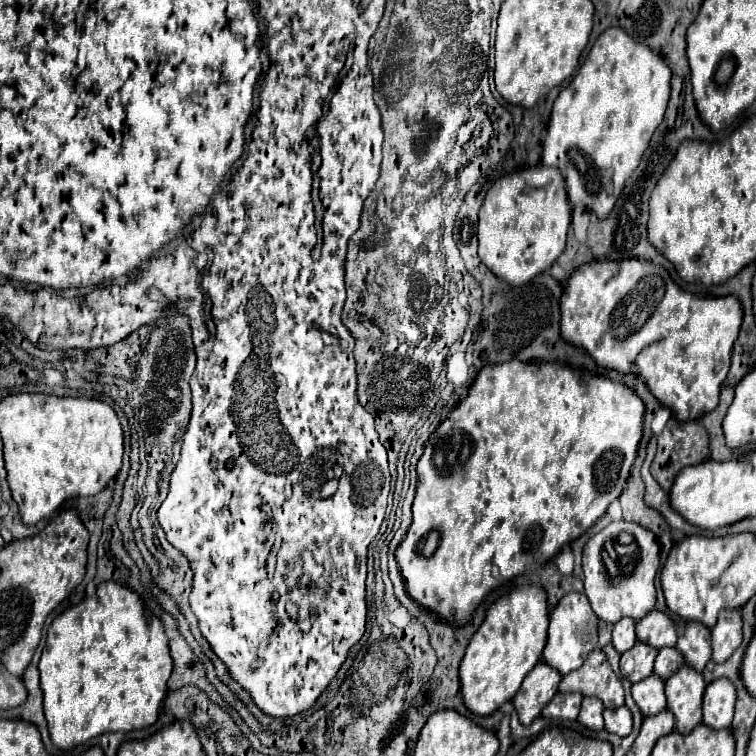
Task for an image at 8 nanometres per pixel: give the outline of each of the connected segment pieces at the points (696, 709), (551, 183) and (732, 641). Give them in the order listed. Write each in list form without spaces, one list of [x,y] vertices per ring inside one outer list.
[[[686,665],[666,681],[668,711],[676,717],[676,731],[686,735],[702,721],[704,689],[706,683],[702,675]]]
[[[522,167],[500,177],[486,193],[478,215],[478,257],[500,279],[510,285],[528,283],[534,275],[550,269],[566,247],[566,233],[572,223],[572,207],[566,199],[566,181],[560,171],[538,167]]]
[[[722,611],[712,627],[712,659],[716,663],[726,661],[742,643],[742,617],[740,611]]]

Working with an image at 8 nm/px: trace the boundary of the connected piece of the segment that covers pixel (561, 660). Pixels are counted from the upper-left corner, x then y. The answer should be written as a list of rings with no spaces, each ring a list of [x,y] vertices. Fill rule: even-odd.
[[[568,593],[560,599],[560,603],[550,613],[550,631],[548,631],[548,643],[544,647],[542,659],[546,665],[560,671],[560,675],[566,675],[574,669],[578,669],[586,655],[596,647],[598,641],[598,617],[594,615],[588,599],[582,593]]]

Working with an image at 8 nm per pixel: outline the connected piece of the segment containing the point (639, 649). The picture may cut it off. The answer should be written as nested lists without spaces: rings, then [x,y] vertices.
[[[636,643],[630,651],[622,653],[622,657],[620,657],[622,677],[630,679],[632,683],[638,683],[640,679],[652,675],[652,665],[654,665],[656,653],[658,653],[658,649],[646,645],[646,643]]]

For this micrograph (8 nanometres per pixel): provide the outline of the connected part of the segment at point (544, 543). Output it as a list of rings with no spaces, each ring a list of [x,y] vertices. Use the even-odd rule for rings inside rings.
[[[508,361],[500,365],[486,365],[480,369],[476,381],[472,383],[468,397],[460,401],[460,405],[440,423],[440,427],[430,435],[424,453],[418,461],[418,489],[416,499],[412,503],[412,525],[396,549],[396,561],[400,567],[400,573],[406,583],[406,591],[414,601],[418,601],[428,611],[436,613],[438,617],[450,621],[450,623],[466,623],[478,603],[484,599],[486,593],[490,593],[494,587],[498,587],[506,579],[516,579],[518,585],[534,583],[532,577],[536,571],[540,571],[542,565],[554,563],[556,553],[562,545],[574,541],[582,535],[588,527],[592,527],[608,509],[608,505],[622,493],[624,483],[630,475],[630,467],[636,459],[636,449],[642,439],[642,417],[644,417],[644,403],[642,399],[626,385],[610,381],[606,377],[590,375],[584,369],[574,369],[566,363],[522,363],[522,361]],[[438,531],[440,543],[438,549],[426,557],[420,551],[420,543],[432,533]]]

